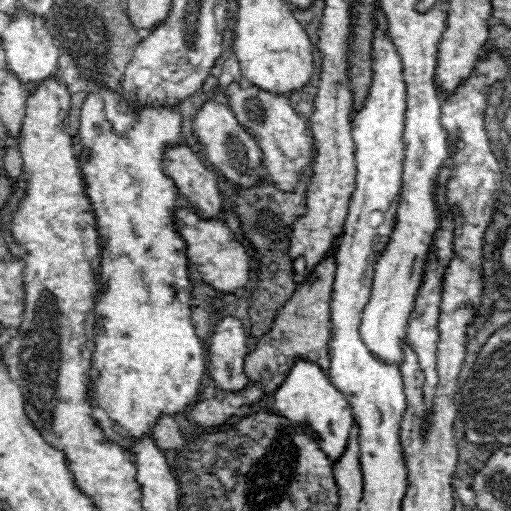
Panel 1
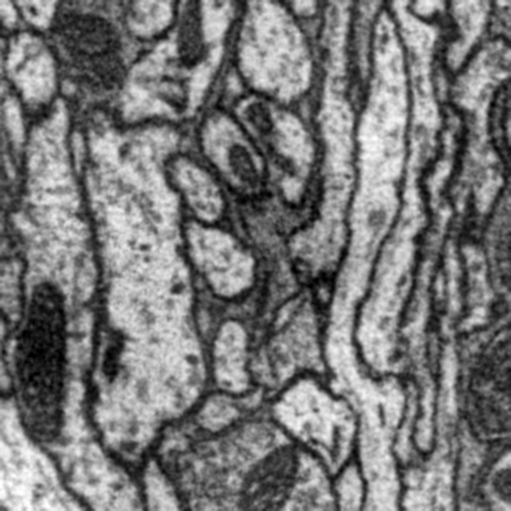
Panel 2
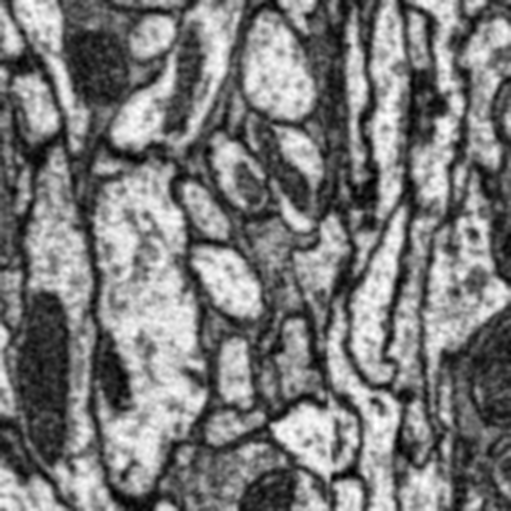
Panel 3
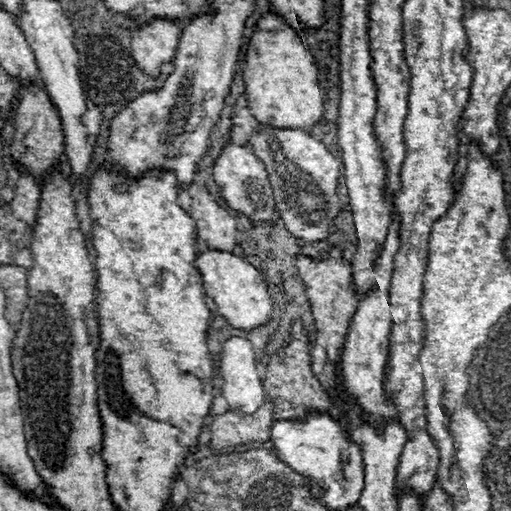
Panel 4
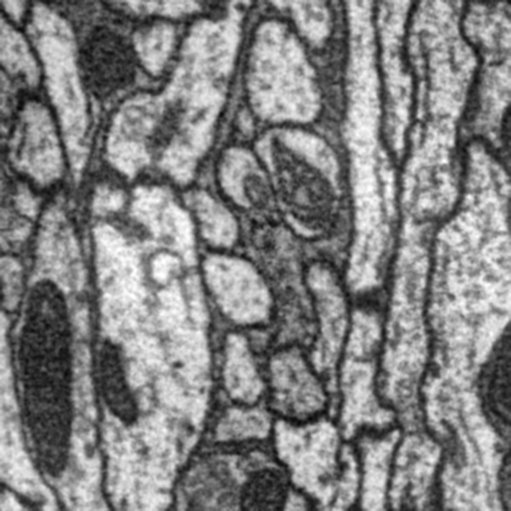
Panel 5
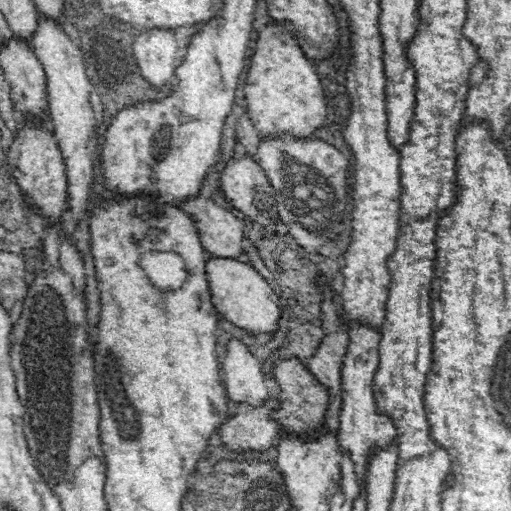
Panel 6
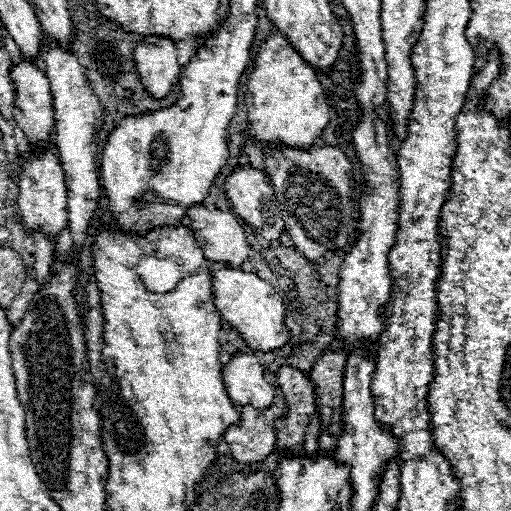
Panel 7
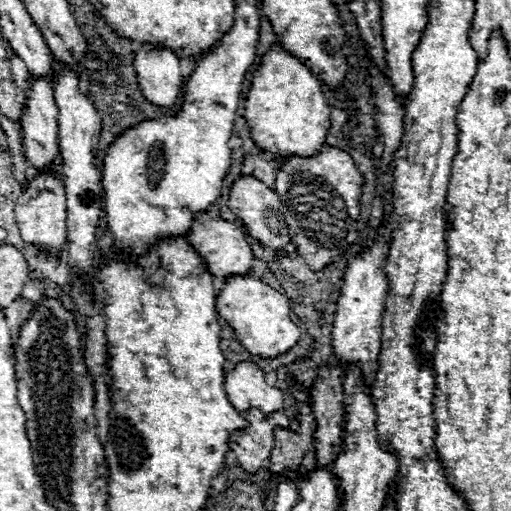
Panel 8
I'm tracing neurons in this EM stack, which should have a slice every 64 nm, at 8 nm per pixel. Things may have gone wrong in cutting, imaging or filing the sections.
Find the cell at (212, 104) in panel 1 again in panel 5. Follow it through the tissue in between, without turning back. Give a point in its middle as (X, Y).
(242, 179)

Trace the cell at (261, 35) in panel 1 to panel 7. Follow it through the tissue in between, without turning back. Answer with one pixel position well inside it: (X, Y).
(286, 104)

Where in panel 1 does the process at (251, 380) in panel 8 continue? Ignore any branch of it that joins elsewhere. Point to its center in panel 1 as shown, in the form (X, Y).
(227, 354)

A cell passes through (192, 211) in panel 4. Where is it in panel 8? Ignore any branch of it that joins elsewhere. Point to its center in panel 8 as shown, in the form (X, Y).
(225, 248)

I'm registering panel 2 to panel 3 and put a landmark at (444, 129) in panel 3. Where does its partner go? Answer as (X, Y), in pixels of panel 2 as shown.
(445, 140)

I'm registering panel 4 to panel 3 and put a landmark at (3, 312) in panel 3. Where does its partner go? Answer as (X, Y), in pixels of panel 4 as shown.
(5, 310)

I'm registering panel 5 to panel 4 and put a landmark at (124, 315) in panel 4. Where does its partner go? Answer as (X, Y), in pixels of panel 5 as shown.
(121, 306)

